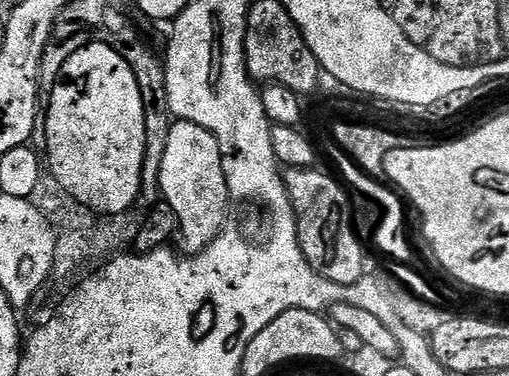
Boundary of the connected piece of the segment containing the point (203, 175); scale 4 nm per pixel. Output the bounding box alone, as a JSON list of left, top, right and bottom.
[160,120,230,253]

